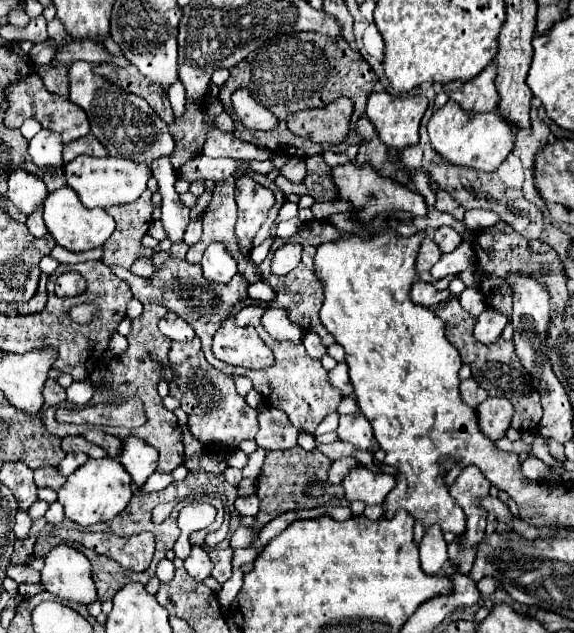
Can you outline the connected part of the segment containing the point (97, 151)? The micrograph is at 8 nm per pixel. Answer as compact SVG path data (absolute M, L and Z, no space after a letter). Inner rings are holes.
M85 135L79 141L73 141L69 145L65 145L63 149L63 161L69 163L79 155L93 155L93 157L107 157L107 149L95 139L95 135Z

